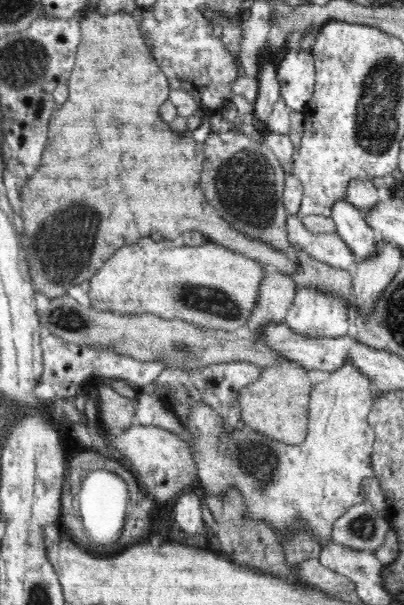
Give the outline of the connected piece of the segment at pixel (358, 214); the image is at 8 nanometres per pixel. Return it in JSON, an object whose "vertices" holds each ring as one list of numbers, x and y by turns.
{"vertices":[[347,198,333,204,331,220,335,222,336,234,344,240,357,262,376,258,379,236,364,221,363,212]]}

